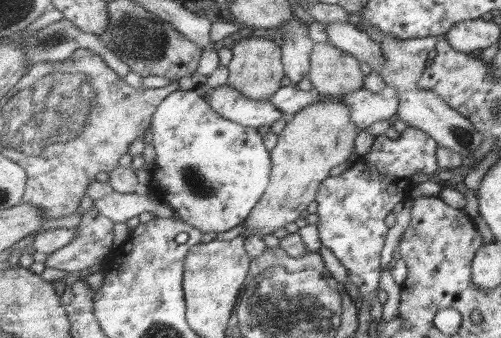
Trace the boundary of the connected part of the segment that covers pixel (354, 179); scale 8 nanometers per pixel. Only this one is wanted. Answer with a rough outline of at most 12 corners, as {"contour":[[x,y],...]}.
{"contour":[[406,127],[319,185],[320,241],[382,322],[385,218],[438,144]]}

